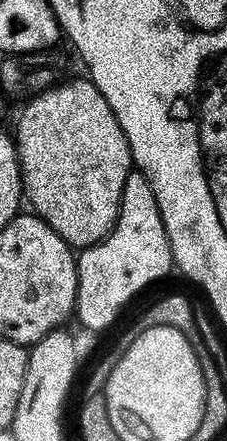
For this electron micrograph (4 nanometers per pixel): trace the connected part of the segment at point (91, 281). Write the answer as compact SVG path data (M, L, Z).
M132 169L124 181L118 222L98 243L93 243L77 256L78 302L76 319L90 331L102 331L118 319L129 299L134 299L149 283L172 271L174 254L170 252L168 233L156 205L152 185L141 171Z

